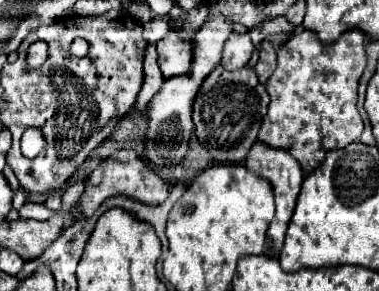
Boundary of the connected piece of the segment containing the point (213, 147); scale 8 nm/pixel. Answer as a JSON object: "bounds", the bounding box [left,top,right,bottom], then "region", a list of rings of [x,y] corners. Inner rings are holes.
{"bounds":[193,65,269,163],"region":[[[221,65],[203,81],[201,91],[193,103],[193,123],[195,135],[203,147],[211,153],[217,163],[241,163],[247,151],[257,141],[257,133],[263,117],[267,115],[269,93],[265,85],[259,83],[251,67],[237,71],[225,71]]]}

